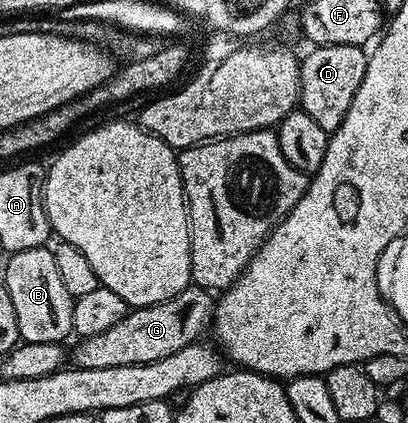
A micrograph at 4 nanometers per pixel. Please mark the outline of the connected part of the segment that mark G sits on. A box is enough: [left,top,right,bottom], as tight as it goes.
[71,284,215,368]

